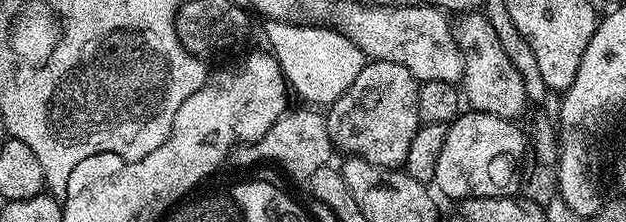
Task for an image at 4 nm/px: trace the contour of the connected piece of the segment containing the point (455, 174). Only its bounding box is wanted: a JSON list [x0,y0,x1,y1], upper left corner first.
[433,111,527,203]

